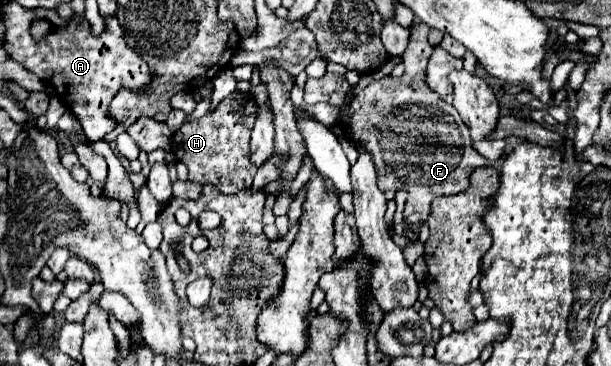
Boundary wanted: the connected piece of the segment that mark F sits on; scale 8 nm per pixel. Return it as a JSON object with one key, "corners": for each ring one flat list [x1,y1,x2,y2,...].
{"corners":[[414,24,410,30,410,44,402,54,406,64,406,72,402,78,394,78,394,84,370,82,366,88,356,92,354,100,340,110,340,126,344,134,354,142,358,152,370,152,374,158,374,166,378,172,378,188,382,192,388,190,404,190,408,192,404,222,418,224,426,222,432,212,432,200,436,196,454,196,464,192,470,186,470,174,476,168,488,168,490,162,482,158,474,148,468,134,468,126,462,122,456,108,446,104,436,92,426,84,426,64,432,56,432,46,428,46,428,26]]}

